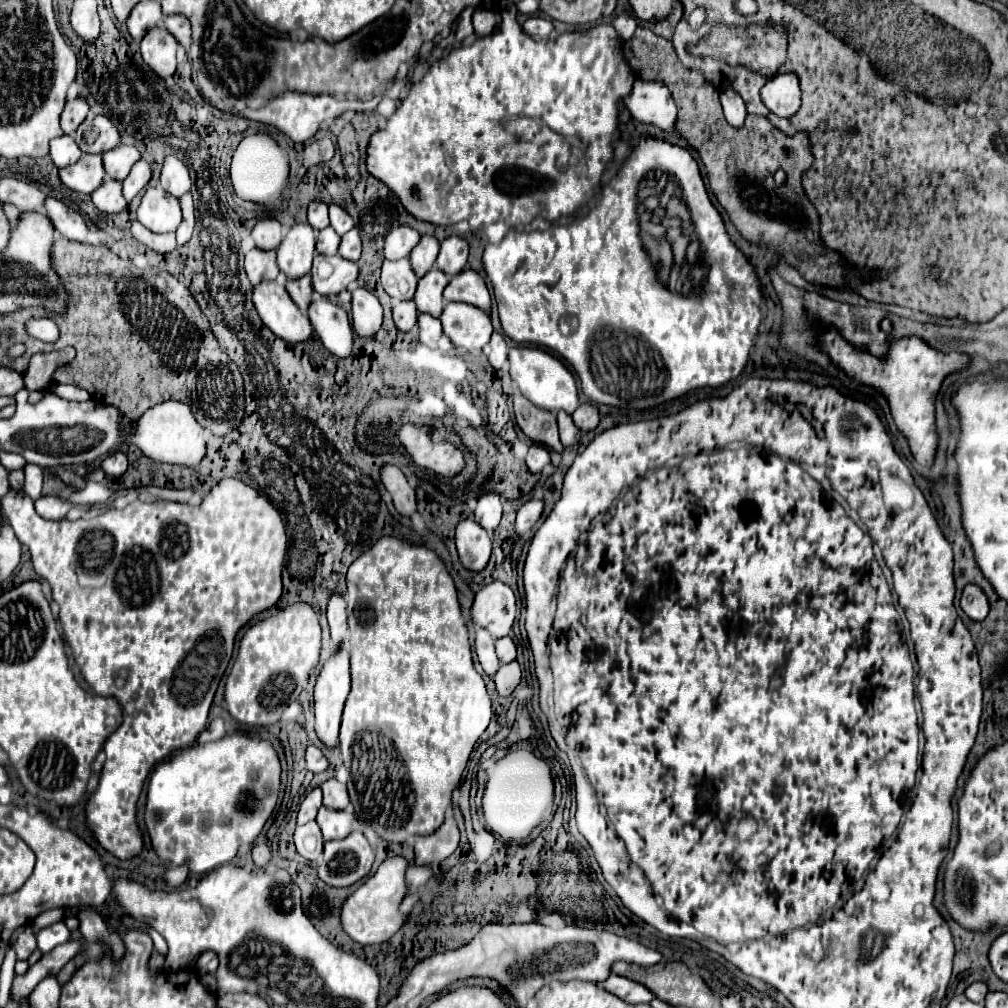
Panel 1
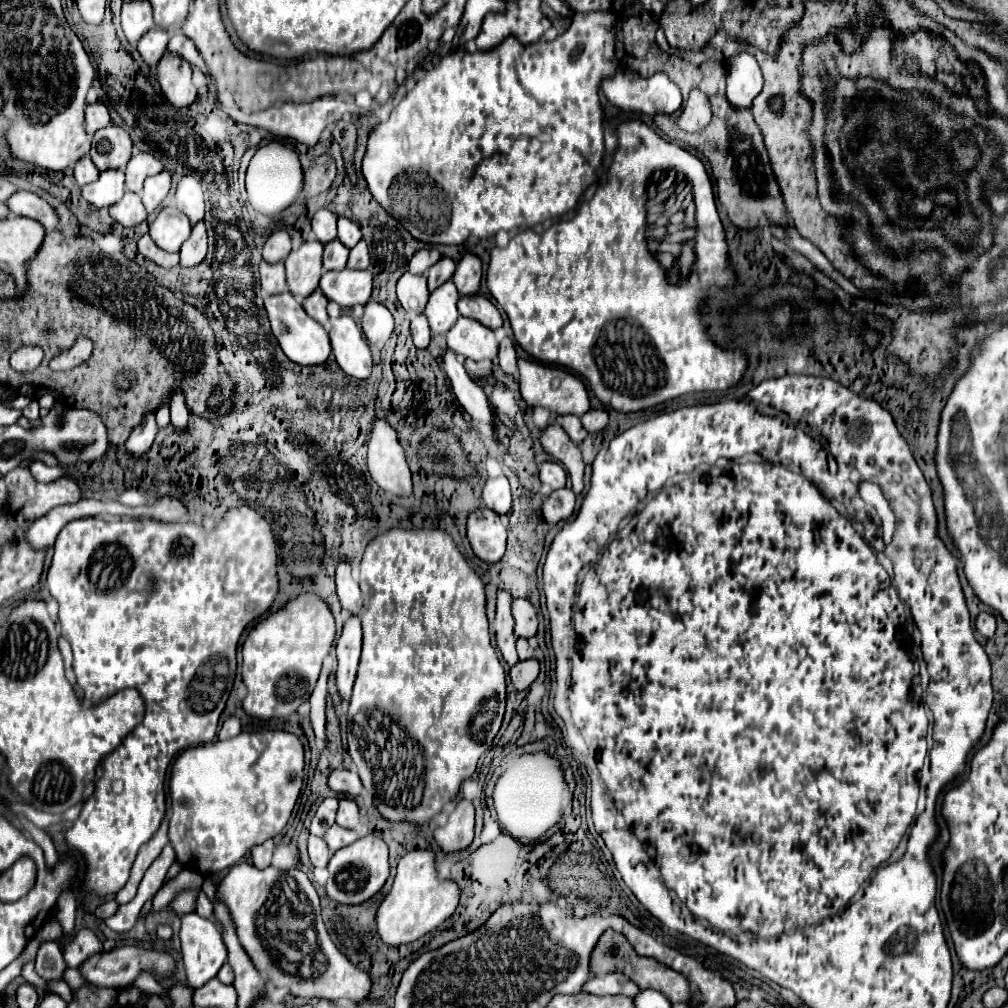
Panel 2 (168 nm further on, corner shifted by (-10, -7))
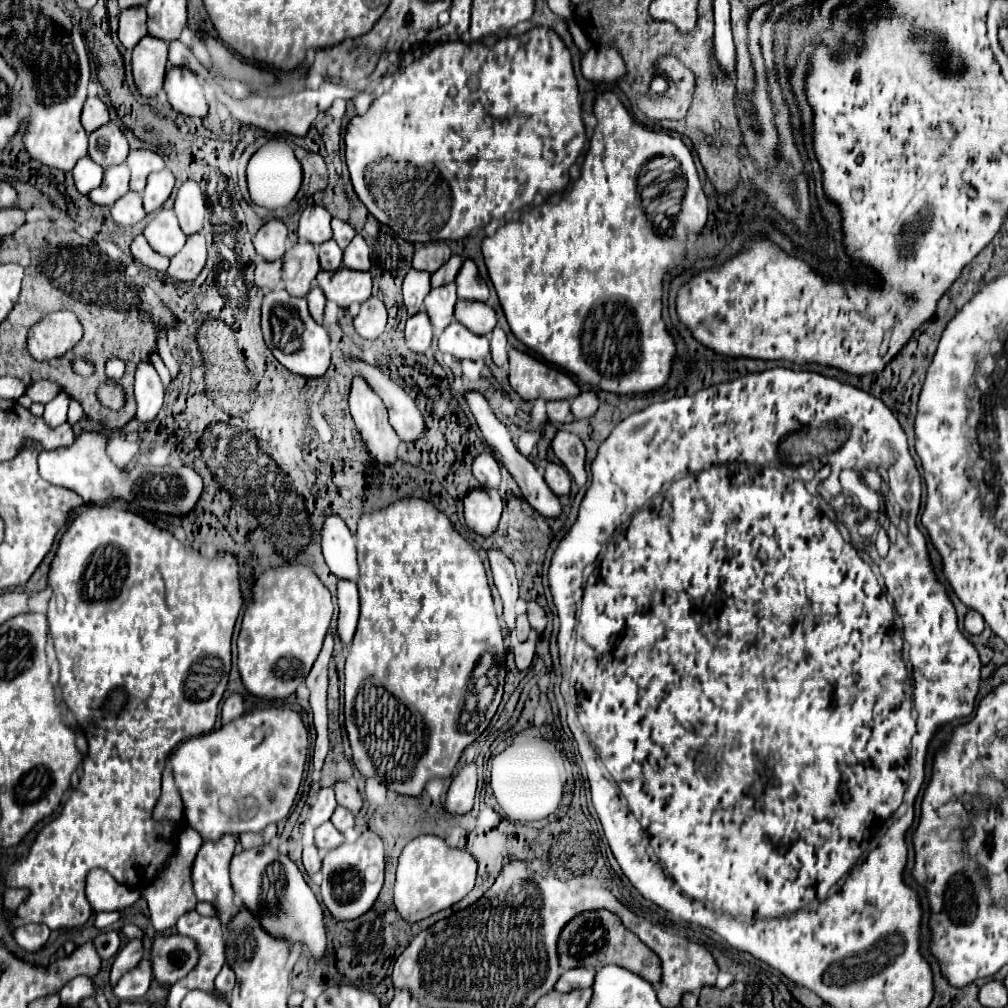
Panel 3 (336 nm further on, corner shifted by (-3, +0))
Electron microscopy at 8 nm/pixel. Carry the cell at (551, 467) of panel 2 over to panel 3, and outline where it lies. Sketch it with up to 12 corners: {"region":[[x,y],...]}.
{"region":[[549,464],[545,482],[557,496],[571,490],[569,472],[559,464]]}

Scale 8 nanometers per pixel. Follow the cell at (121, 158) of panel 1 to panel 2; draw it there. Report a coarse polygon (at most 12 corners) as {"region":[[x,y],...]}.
{"region":[[150,153],[134,155],[126,167],[126,191],[140,193],[144,179],[160,173]]}

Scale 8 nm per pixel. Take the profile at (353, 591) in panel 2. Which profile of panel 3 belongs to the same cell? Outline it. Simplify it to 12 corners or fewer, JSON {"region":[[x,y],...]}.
{"region":[[345,520],[323,522],[323,556],[337,578],[357,580],[355,538]]}

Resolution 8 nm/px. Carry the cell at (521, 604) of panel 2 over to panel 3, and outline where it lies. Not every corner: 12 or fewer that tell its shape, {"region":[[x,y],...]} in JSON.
{"region":[[537,602],[527,604],[531,628],[543,632],[547,616]]}

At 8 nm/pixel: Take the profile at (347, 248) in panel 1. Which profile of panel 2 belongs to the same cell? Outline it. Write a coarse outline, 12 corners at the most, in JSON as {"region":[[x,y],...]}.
{"region":[[358,241],[350,249],[348,269],[368,269],[368,245]]}

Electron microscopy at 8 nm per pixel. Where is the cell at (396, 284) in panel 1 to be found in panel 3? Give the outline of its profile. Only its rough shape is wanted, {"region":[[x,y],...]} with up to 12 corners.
{"region":[[411,268],[403,282],[409,316],[421,310],[431,274]]}

